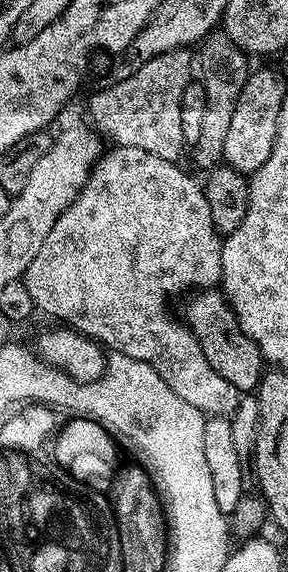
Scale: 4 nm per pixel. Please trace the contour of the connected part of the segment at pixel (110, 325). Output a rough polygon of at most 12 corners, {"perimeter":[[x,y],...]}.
{"perimeter":[[115,145],[21,280],[204,415],[221,379],[167,296],[218,286],[202,184]]}

